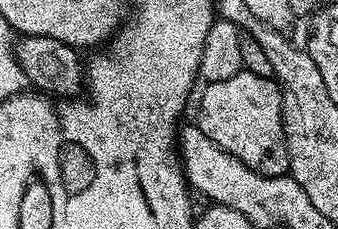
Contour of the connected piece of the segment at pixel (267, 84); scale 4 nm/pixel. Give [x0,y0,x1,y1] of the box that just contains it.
[195,70,289,176]

